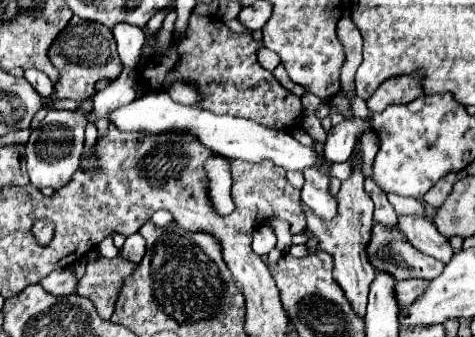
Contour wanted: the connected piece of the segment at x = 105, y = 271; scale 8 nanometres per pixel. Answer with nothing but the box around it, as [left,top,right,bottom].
[76,256,136,320]

